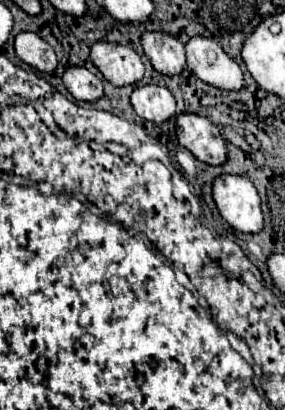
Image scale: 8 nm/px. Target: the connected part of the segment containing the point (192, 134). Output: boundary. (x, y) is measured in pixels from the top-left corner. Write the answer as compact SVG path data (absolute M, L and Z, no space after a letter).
M181 114L177 116L177 140L195 158L205 164L221 166L227 162L227 146L219 128L205 116Z

